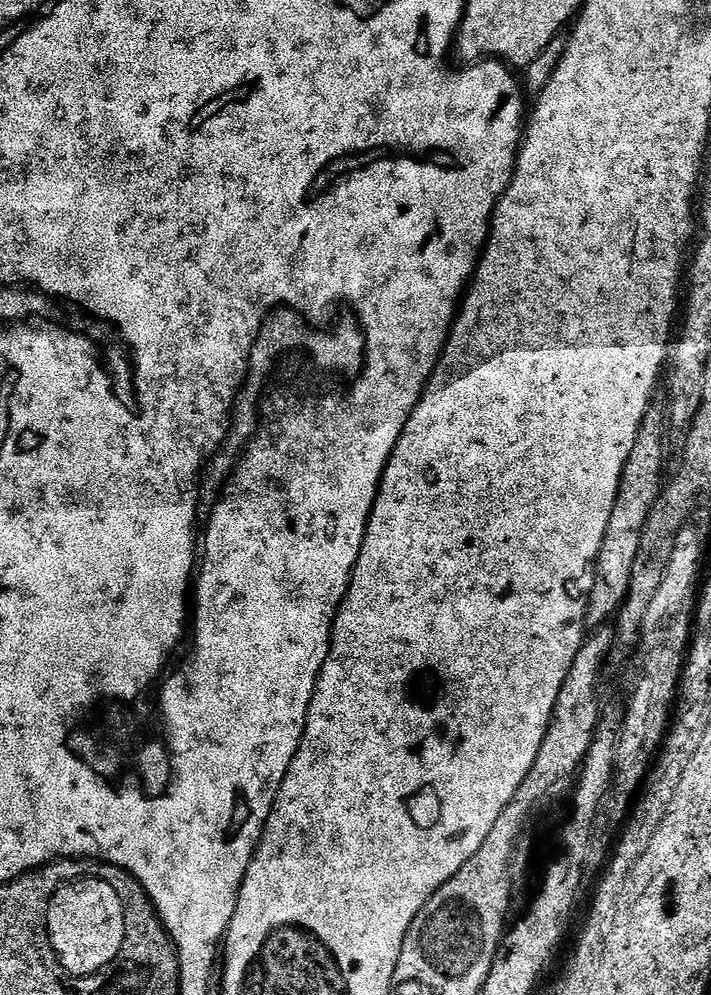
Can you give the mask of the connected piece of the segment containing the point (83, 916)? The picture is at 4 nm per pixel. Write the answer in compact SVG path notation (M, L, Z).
M84 876L56 891L47 911L52 949L71 976L88 977L110 968L123 955L127 932L124 900L108 880Z

